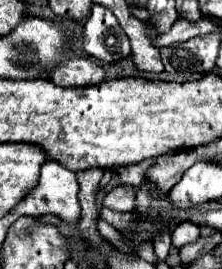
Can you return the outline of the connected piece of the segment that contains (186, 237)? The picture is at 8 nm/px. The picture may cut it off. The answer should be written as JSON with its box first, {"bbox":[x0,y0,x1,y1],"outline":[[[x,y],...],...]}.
{"bbox":[172,221,200,249],"outline":[[[186,221],[186,223],[180,223],[180,225],[174,229],[174,233],[172,233],[172,245],[180,249],[182,245],[186,245],[186,243],[190,243],[190,241],[196,241],[198,237],[200,237],[198,225]]]}

